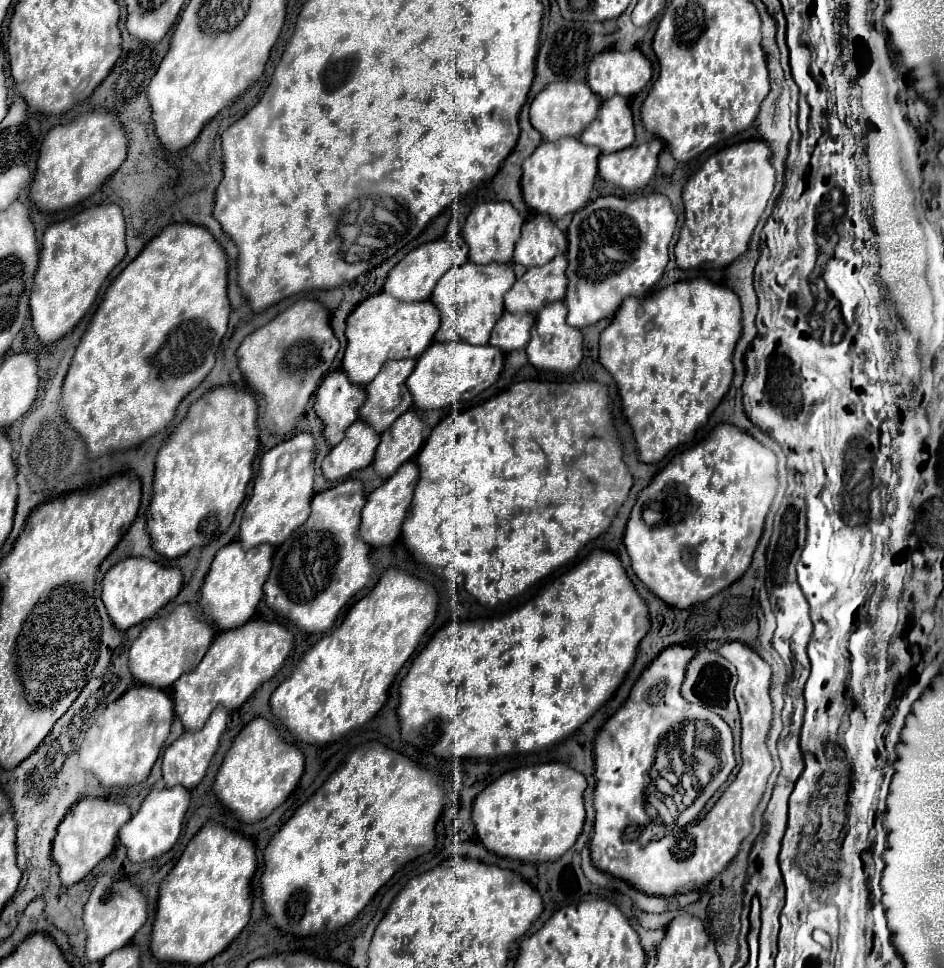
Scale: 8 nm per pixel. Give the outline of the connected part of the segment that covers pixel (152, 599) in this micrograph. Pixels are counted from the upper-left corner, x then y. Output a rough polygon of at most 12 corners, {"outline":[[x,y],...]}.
{"outline":[[144,557],[116,563],[102,603],[116,629],[150,619],[182,571]]}

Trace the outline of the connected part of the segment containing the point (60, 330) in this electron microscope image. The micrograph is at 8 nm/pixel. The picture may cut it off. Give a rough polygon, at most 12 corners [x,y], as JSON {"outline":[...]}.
{"outline":[[122,209],[54,223],[30,293],[42,343],[72,331],[126,255]]}

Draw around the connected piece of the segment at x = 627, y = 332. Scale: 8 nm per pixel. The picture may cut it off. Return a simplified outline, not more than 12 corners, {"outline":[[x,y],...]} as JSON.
{"outline":[[690,279],[600,335],[644,463],[728,393],[740,299]]}

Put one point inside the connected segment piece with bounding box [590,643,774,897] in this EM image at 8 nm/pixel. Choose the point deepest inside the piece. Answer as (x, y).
(623, 749)

